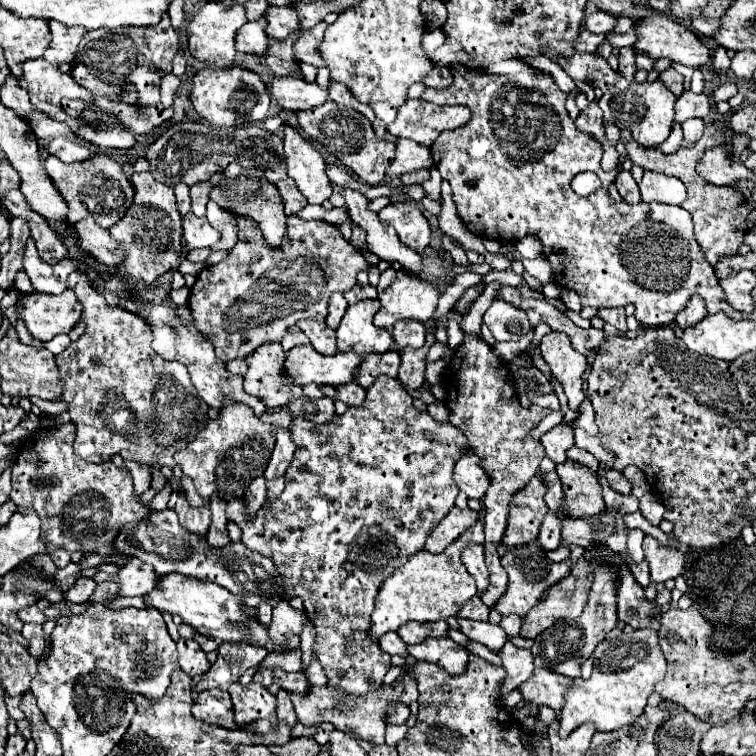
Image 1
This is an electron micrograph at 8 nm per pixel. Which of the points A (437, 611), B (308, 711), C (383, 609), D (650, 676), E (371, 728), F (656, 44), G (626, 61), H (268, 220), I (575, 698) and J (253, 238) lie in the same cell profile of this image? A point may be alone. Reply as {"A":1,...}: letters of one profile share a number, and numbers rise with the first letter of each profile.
{"A":1,"B":2,"C":1,"D":3,"E":2,"F":4,"G":5,"H":6,"I":3,"J":7}

